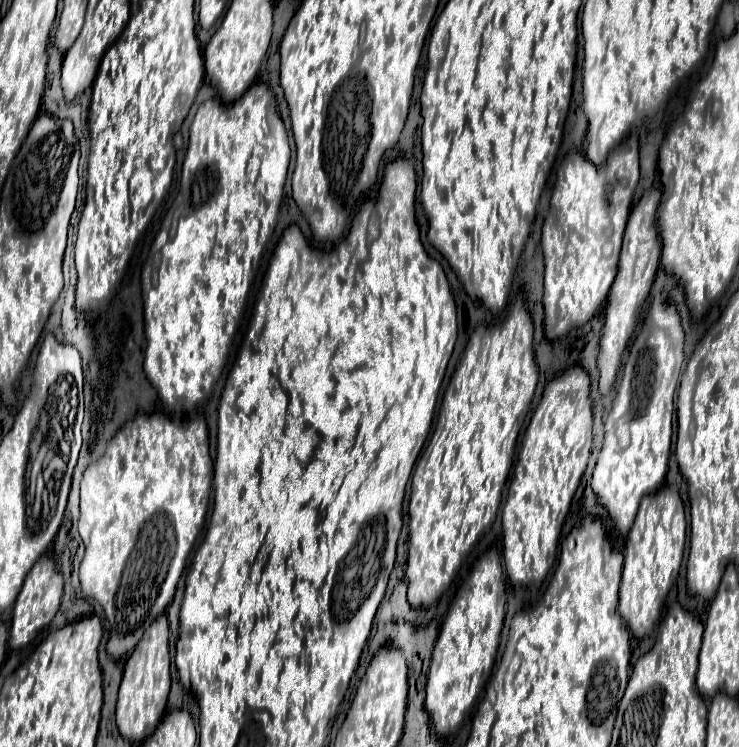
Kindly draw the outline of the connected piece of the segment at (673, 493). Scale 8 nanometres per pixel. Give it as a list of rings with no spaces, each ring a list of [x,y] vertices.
[[[665,486],[657,494],[645,496],[645,500],[641,500],[637,520],[627,536],[623,552],[625,564],[619,590],[619,614],[627,622],[635,638],[645,638],[655,630],[661,618],[663,602],[683,562],[685,538],[687,538],[685,508],[675,486]]]

